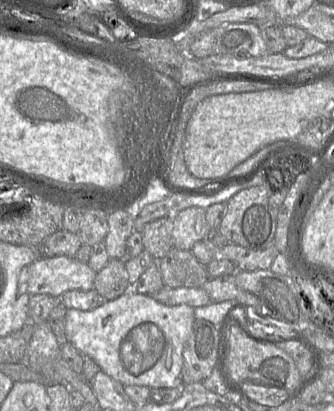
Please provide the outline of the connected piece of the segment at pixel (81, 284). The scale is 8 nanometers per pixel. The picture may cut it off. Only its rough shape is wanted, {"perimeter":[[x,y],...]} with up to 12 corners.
{"perimeter":[[38,257],[27,293],[89,291],[96,272],[74,257]]}

